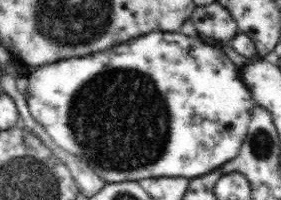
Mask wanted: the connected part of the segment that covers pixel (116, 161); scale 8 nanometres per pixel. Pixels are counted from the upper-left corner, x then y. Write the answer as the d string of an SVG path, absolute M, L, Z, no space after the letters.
M151 32L131 39L129 42L113 47L111 51L87 55L81 59L65 59L47 66L37 66L27 73L28 87L25 95L33 119L40 123L60 151L72 153L95 171L95 174L106 183L117 183L127 180L139 182L148 178L199 178L215 171L239 155L241 146L248 132L250 117L257 106L253 102L247 84L242 79L241 69L223 51L213 48L199 37L187 36L184 33Z

